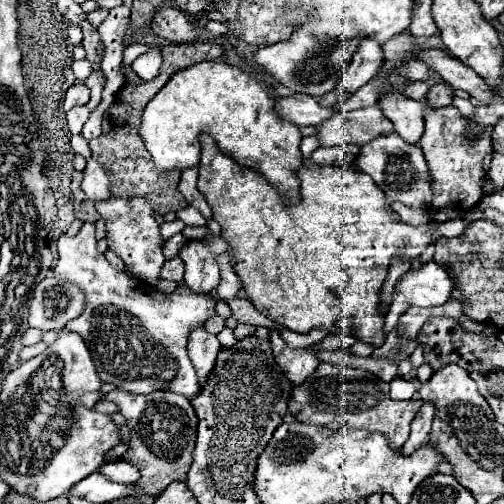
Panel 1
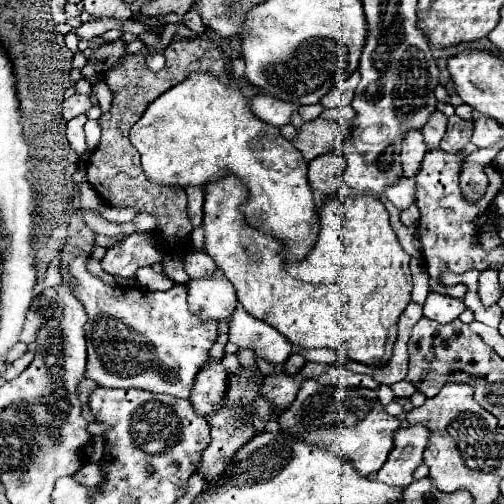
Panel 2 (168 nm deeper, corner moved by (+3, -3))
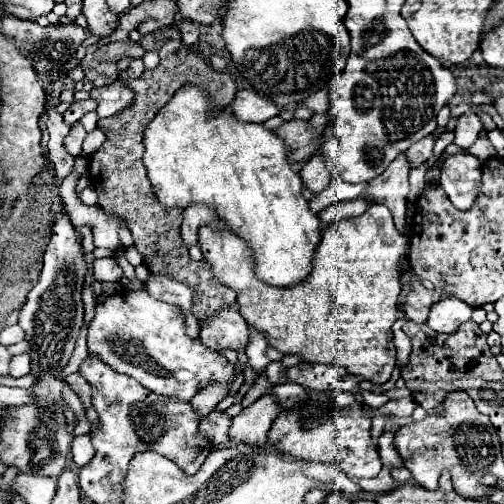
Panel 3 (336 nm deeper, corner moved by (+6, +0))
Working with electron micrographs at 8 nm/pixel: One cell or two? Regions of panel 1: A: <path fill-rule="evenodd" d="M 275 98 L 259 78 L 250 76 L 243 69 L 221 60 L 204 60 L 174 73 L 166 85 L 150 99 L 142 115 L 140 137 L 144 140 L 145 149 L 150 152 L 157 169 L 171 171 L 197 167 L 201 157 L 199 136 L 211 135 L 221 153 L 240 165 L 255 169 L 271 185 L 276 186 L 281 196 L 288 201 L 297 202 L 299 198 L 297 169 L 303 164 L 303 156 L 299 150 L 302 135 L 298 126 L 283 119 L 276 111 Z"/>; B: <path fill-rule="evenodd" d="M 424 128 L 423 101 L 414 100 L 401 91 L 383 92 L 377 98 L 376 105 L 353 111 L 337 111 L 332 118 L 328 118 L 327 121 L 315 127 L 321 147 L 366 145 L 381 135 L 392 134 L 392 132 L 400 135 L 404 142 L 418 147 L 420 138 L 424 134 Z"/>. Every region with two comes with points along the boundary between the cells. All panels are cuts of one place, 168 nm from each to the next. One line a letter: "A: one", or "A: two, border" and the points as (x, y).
A: one
B: two, border (376, 104), (392, 123), (394, 131)

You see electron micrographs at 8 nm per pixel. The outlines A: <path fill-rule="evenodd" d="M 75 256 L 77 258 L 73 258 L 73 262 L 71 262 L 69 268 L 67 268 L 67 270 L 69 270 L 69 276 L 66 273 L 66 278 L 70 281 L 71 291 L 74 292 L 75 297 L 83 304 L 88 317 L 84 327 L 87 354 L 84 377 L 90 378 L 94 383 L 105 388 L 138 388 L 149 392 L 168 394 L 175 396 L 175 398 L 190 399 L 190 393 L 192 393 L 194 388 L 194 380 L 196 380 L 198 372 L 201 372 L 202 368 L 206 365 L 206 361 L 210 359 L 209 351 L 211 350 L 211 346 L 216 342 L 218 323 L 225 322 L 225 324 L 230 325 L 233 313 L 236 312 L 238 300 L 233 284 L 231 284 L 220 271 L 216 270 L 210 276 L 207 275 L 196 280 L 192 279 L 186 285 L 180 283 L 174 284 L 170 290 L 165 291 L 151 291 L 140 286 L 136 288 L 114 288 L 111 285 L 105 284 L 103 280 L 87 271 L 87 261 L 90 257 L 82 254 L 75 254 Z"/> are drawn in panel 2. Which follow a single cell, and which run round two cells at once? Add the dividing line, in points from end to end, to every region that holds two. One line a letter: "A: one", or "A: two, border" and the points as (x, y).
A: two, border (186, 285), (188, 308), (200, 320), (214, 320), (217, 323)

